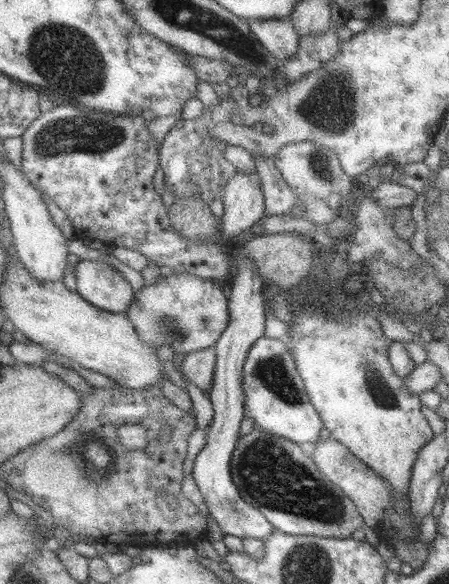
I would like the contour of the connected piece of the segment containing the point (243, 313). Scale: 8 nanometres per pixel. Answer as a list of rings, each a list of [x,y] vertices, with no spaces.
[[[240,250],[237,258],[239,273],[235,277],[231,296],[229,296],[231,320],[216,346],[215,380],[209,390],[209,398],[215,413],[210,424],[207,445],[195,461],[194,477],[203,493],[209,513],[224,534],[231,534],[240,539],[260,538],[266,541],[274,533],[276,526],[262,509],[253,506],[243,498],[233,478],[232,458],[241,440],[239,430],[245,420],[245,407],[248,400],[243,386],[244,366],[251,347],[259,338],[265,336],[265,322],[270,315],[268,291],[265,290],[265,281],[255,261],[244,256]]]

